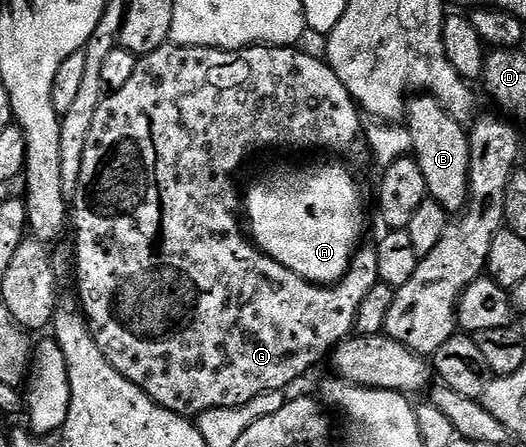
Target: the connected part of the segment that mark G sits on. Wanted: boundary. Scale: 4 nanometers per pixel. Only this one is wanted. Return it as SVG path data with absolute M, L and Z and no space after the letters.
M168 43L162 45L157 51L153 51L149 55L139 58L137 71L133 71L133 76L129 78L129 83L125 83L125 87L121 87L121 91L107 93L102 103L97 107L97 116L93 119L93 131L89 131L89 143L85 143L85 159L81 167L79 186L73 198L75 273L79 276L79 301L83 304L83 306L81 306L81 312L83 316L86 317L88 325L91 326L93 339L97 343L97 347L101 347L101 355L105 355L105 359L109 359L109 363L117 372L125 375L125 379L129 379L137 387L141 387L145 391L145 395L152 397L161 407L165 407L174 413L180 413L182 417L188 419L197 419L205 411L213 411L221 407L241 407L241 403L249 403L249 399L257 399L257 395L265 395L265 391L287 389L291 387L291 384L293 384L298 377L305 376L314 365L319 365L322 361L324 364L324 362L330 358L334 349L355 333L355 324L357 323L359 308L364 300L368 298L369 291L373 291L373 287L380 284L379 272L377 271L377 248L374 244L364 244L362 247L356 249L355 258L351 261L351 266L347 268L347 274L333 285L314 285L312 281L301 279L301 275L297 275L293 271L281 267L281 263L277 263L269 255L261 252L258 245L256 245L245 232L245 225L241 220L241 189L239 193L239 185L235 182L235 172L246 163L247 157L253 156L254 153L261 152L262 149L328 149L331 155L343 155L339 153L349 152L358 141L360 144L361 110L357 102L349 95L349 91L345 91L345 83L341 83L341 79L337 79L337 75L326 61L309 59L309 55L299 52L298 48L276 47L273 45L249 45L246 49L200 49L198 45Z

